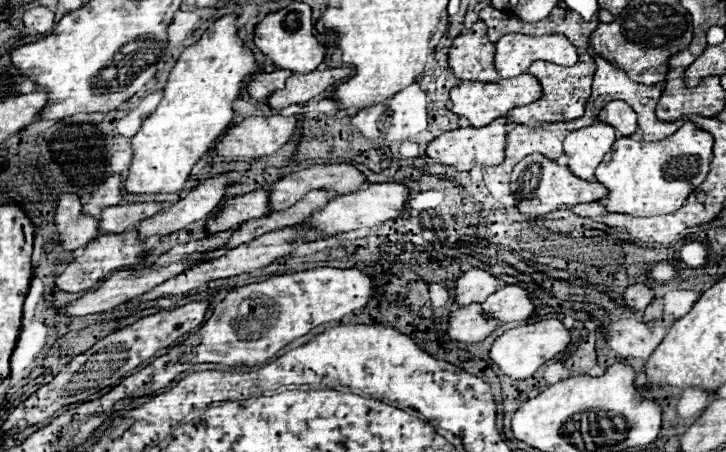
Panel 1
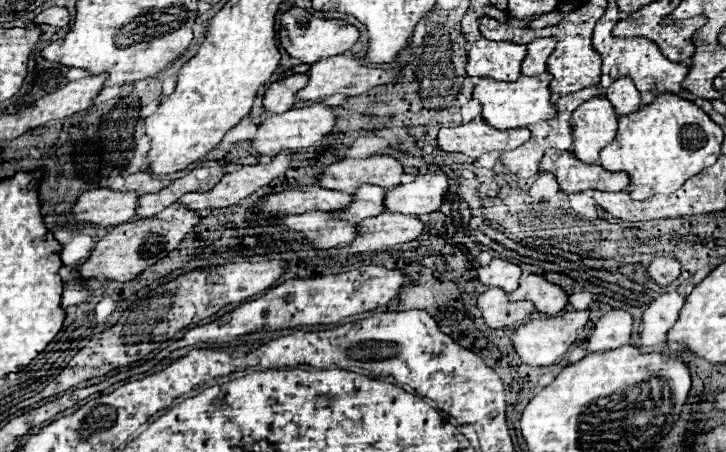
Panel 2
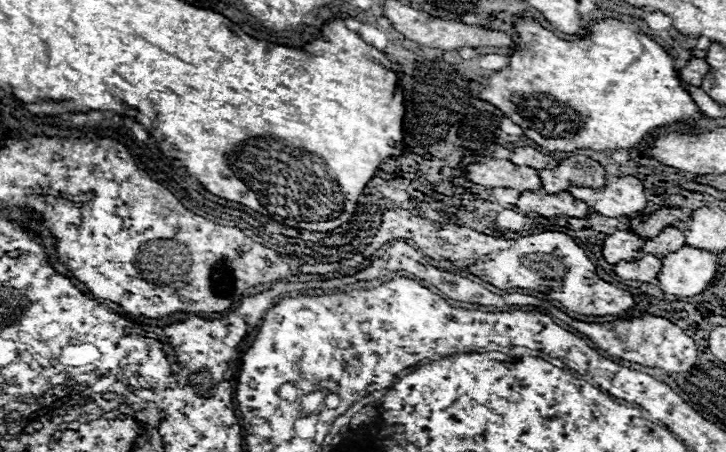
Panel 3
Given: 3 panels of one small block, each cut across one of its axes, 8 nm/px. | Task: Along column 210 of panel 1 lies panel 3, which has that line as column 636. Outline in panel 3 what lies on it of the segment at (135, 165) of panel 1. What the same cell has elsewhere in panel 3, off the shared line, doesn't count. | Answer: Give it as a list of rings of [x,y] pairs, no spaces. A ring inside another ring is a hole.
[[[522,14],[514,16],[512,24],[518,34],[518,44],[510,48],[510,64],[490,74],[488,84],[482,86],[478,96],[502,110],[524,130],[526,138],[534,140],[548,152],[572,152],[578,148],[614,152],[618,148],[636,148],[652,130],[664,124],[680,120],[696,122],[702,116],[696,102],[680,86],[672,58],[632,22],[596,18],[590,22],[588,32],[572,42],[558,38],[554,32],[542,28],[538,20]]]

